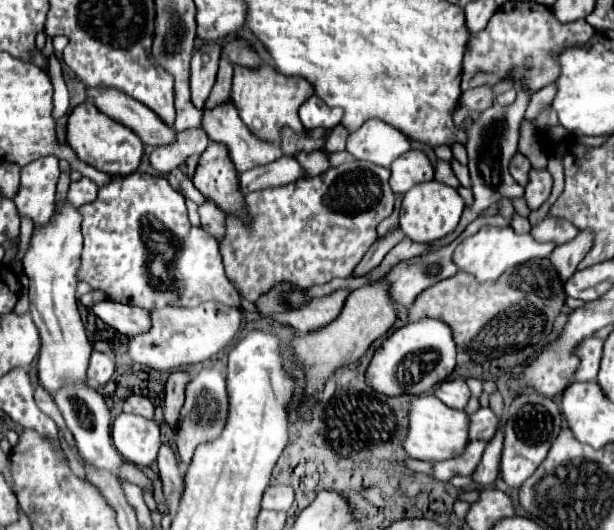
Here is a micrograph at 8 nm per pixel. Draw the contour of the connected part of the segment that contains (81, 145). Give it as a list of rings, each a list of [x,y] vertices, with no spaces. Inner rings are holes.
[[[90,99],[74,107],[74,111],[70,113],[66,123],[66,141],[80,161],[92,165],[98,171],[104,171],[108,175],[120,175],[120,177],[134,173],[144,153],[144,145],[140,137],[134,135],[134,131],[126,129],[124,125],[100,113]]]

